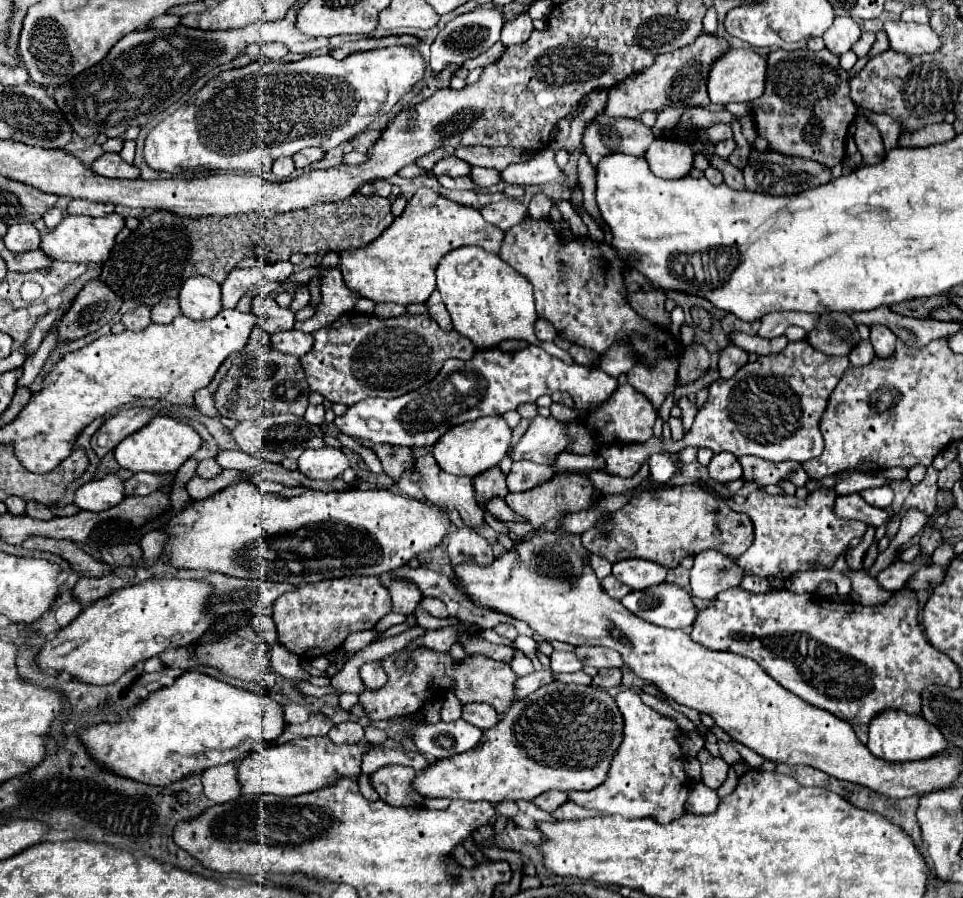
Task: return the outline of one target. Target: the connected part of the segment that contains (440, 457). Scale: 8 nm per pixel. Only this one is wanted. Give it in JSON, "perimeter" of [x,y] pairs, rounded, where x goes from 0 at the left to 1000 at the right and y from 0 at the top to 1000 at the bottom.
{"perimeter":[[[505,463],[501,468],[492,468],[488,472],[476,472],[467,477],[467,481],[463,481],[455,490],[455,494],[451,494],[449,506],[461,526],[471,530],[494,532],[505,521],[515,519],[523,510],[523,506],[530,499],[530,486],[532,486],[532,479],[528,477],[521,463]]]}

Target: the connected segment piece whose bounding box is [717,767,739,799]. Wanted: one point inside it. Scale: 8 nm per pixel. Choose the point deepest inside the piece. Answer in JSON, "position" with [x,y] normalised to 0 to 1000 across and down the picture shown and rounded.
{"position":[757,874]}

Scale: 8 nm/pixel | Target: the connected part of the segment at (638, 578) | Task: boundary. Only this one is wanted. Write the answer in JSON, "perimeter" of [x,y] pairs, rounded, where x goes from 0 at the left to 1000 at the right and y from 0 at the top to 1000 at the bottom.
{"perimeter":[[[654,621],[654,624],[644,624],[642,628],[636,630],[636,639],[656,657],[671,657],[675,653],[683,653],[692,648],[694,635],[687,633],[685,628]]]}

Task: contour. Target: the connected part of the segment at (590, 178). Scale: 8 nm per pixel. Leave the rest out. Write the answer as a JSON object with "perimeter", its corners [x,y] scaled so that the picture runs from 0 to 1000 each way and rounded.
{"perimeter":[[[604,171],[602,178],[600,178],[600,203],[602,203],[604,216],[606,216],[606,234],[617,243],[619,249],[629,252],[627,243],[621,238],[621,229],[619,229],[619,223],[617,223],[617,214],[619,214],[619,196],[617,196],[617,192],[619,189],[611,180],[611,176]]]}

